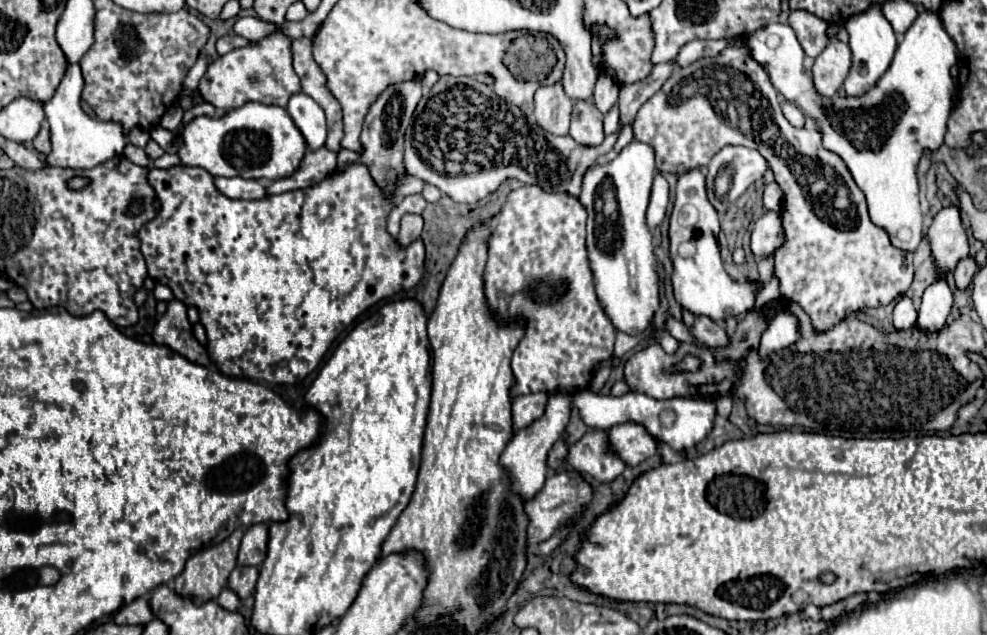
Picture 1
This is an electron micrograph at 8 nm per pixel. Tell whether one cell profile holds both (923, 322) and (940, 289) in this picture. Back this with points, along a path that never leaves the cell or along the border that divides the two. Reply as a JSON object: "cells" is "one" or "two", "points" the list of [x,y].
{"cells":"one","points":[[936,307]]}

